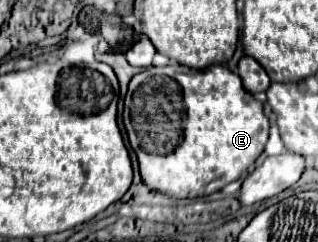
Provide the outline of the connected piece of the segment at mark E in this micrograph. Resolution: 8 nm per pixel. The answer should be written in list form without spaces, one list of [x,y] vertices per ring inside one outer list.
[[[179,63],[167,67],[147,67],[137,73],[125,95],[123,123],[129,143],[139,159],[143,181],[153,189],[171,197],[205,197],[221,191],[245,171],[263,153],[269,139],[269,119],[263,113],[263,103],[257,101],[241,83],[241,77],[223,65],[207,69],[189,69]]]

